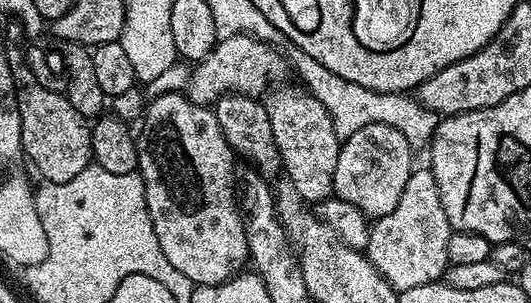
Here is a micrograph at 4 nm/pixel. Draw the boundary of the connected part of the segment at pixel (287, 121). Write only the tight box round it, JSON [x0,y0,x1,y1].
[264,85,341,205]

